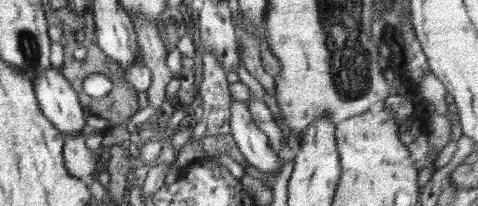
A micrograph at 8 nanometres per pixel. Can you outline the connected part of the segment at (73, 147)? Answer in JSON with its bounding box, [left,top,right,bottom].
[63,134,97,179]

